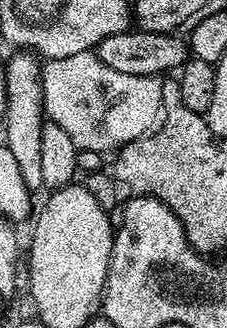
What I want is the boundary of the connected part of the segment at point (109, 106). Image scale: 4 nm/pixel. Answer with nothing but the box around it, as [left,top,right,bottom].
[40,50,164,153]

